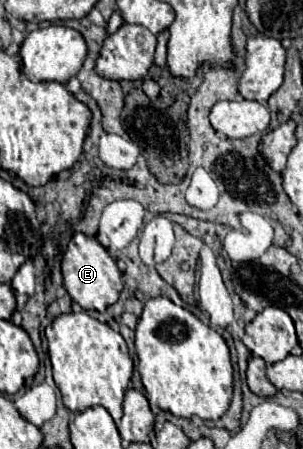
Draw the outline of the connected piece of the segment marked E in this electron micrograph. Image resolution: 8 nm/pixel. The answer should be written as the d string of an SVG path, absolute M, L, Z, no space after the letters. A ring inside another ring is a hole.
M75 233L67 243L65 255L61 259L61 271L67 293L85 311L105 311L109 305L113 305L119 299L119 293L123 289L121 271L115 259L95 237L87 237L85 233Z

